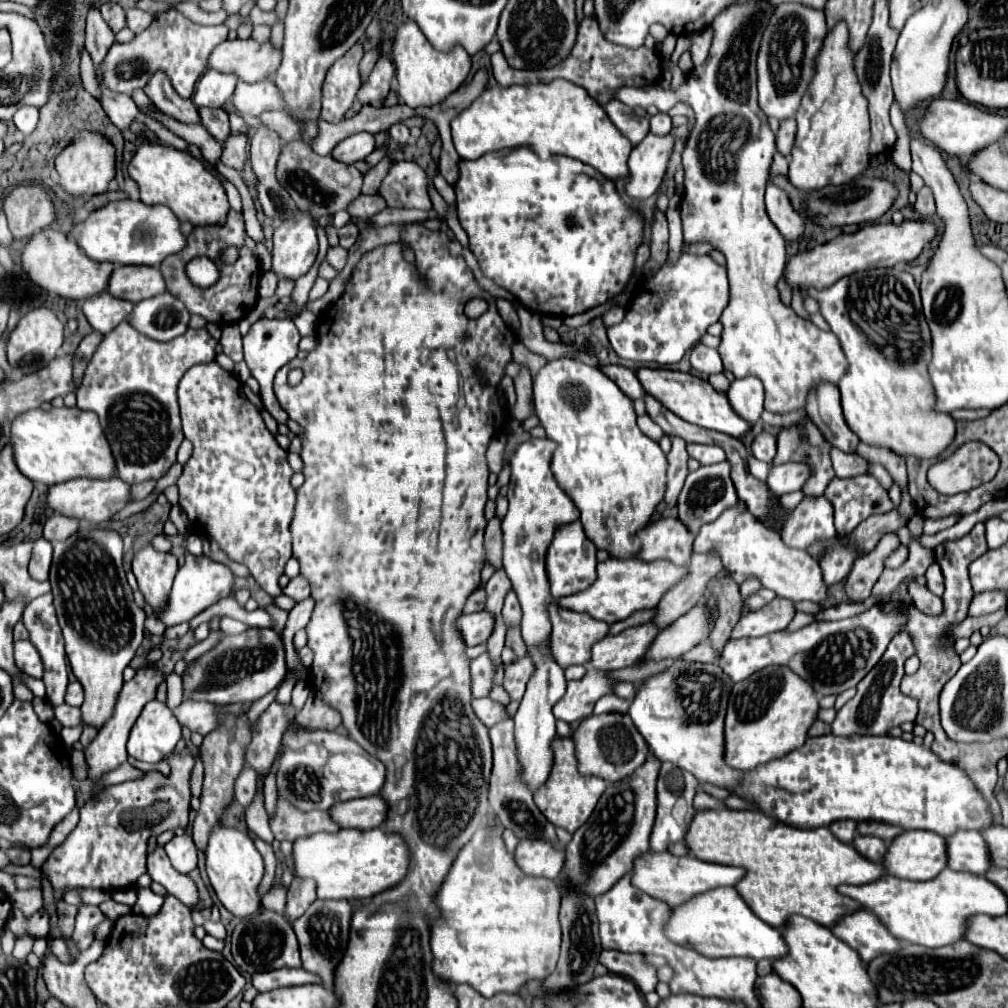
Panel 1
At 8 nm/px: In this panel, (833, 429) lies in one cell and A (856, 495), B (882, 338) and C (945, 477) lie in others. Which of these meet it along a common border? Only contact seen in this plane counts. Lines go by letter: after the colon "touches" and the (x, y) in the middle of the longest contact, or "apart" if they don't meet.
A: apart
B: touches (843, 415)
C: apart

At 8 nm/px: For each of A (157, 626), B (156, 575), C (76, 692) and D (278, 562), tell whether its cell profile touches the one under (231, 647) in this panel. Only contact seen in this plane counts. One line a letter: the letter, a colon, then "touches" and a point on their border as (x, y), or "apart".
A: apart
B: apart
C: apart
D: apart

